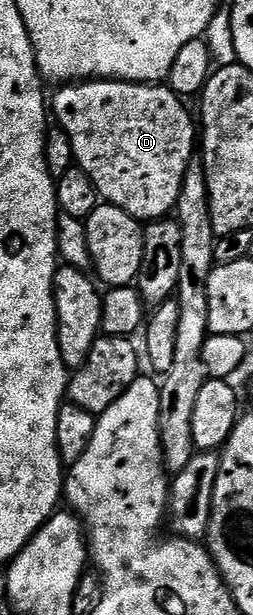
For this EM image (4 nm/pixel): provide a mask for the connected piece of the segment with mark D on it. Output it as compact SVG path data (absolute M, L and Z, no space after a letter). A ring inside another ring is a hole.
M85 80L83 82L69 82L55 89L56 97L51 97L50 112L54 117L55 123L70 138L70 146L75 163L78 167L89 176L94 182L97 193L107 203L118 206L122 210L126 210L126 214L130 214L138 221L151 222L154 220L163 220L175 209L180 191L182 190L182 182L189 164L193 163L194 156L192 151L198 148L198 128L194 123L194 116L184 109L185 101L177 96L171 88L161 86L160 84L132 84L129 80Z

